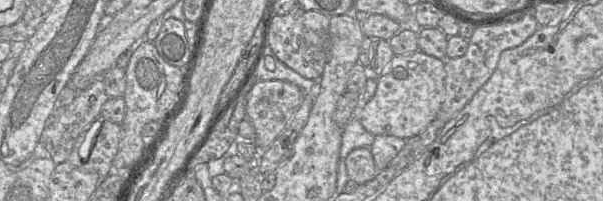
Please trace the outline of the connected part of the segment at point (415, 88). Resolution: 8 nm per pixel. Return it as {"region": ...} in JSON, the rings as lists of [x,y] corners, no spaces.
{"region":[[[421,50],[394,55],[385,72],[377,78],[373,97],[356,113],[372,135],[392,135],[405,140],[422,133],[437,117],[445,95],[445,60]]]}

